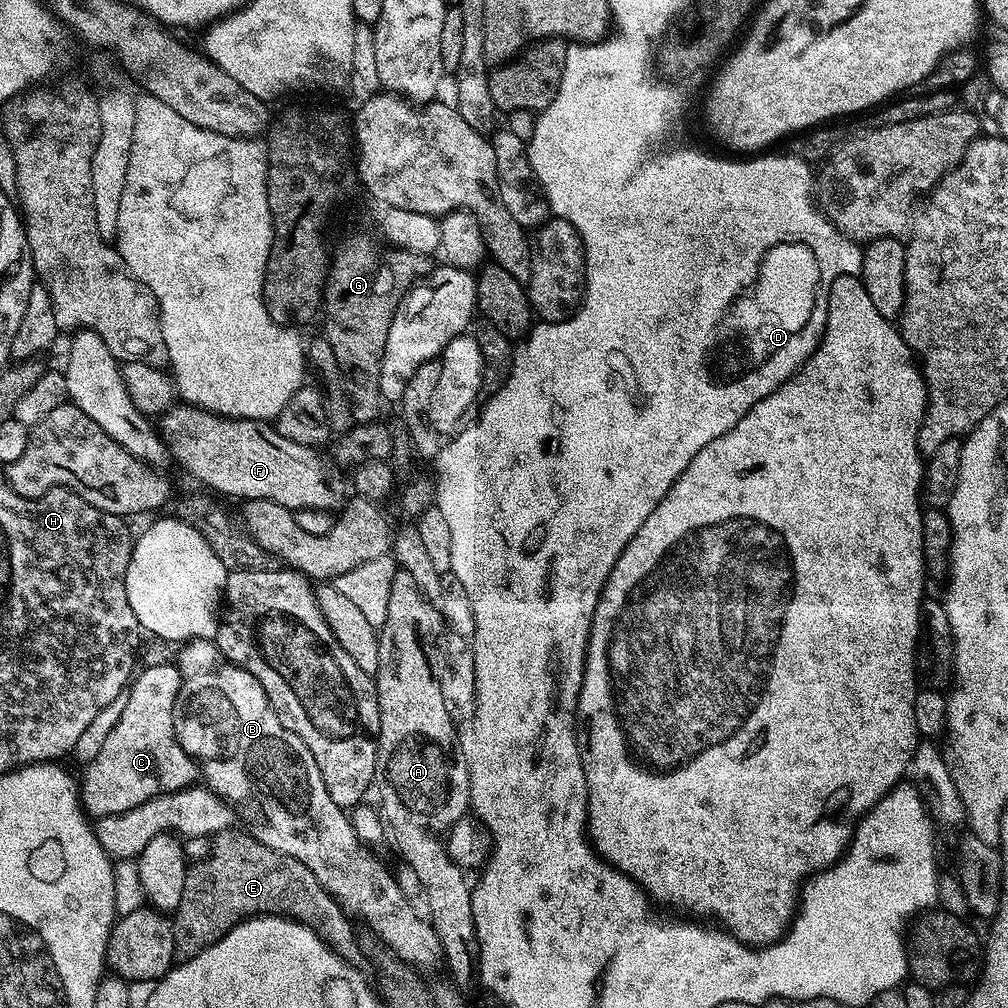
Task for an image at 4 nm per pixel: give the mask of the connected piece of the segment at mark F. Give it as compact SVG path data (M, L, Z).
M172 406L159 417L158 431L170 456L198 483L224 496L237 496L240 502L269 500L293 510L333 507L336 492L315 447L284 438L268 422L219 416L197 406L180 407Z

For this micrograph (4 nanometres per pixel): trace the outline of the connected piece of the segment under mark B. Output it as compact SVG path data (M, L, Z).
M191 639L181 648L184 649L178 659L180 689L172 704L174 734L185 751L202 765L202 776L208 779L205 780L207 787L232 805L233 813L248 823L245 824L246 831L255 840L305 864L349 917L360 919L364 923L361 925L374 933L398 959L413 966L438 960L442 953L431 923L423 915L416 916L416 908L400 889L399 882L356 833L349 813L339 808L330 794L326 794L326 782L322 782L314 754L310 754L306 742L302 742L298 734L282 726L258 678L230 663L212 640Z

